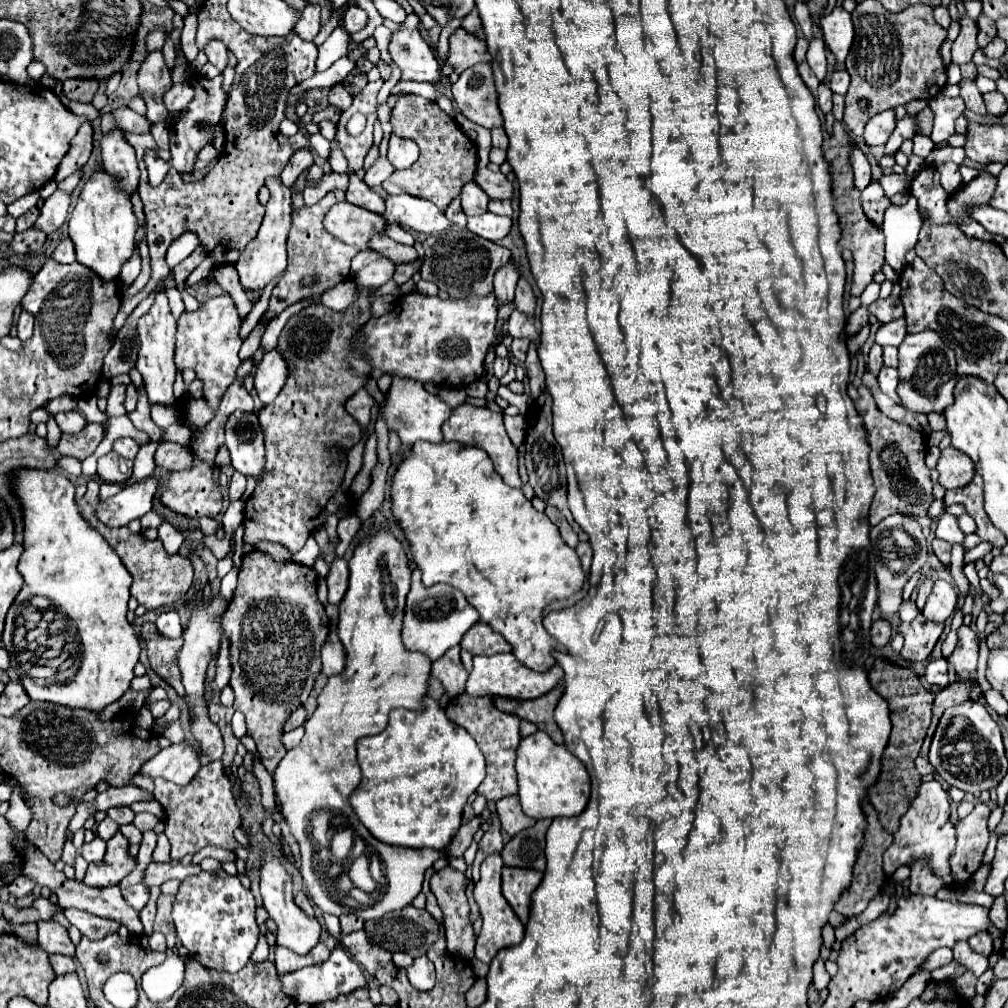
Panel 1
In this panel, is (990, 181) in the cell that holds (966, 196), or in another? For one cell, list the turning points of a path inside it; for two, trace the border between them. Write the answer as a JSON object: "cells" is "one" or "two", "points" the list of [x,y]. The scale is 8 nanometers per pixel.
{"cells":"one","points":[[978,186]]}

